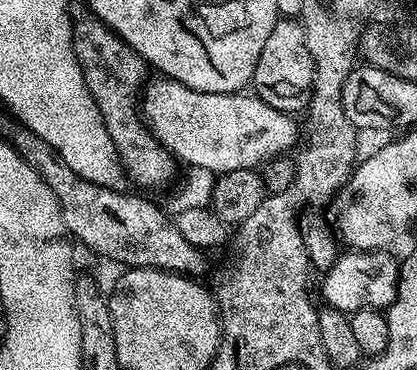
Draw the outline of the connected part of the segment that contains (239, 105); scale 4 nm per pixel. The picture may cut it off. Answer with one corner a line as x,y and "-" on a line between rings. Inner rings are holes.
161,76
159,80
160,81
155,81
155,79
149,80
146,88
143,90
142,117
147,124
149,133
155,137
157,143
159,143
163,149
167,149
168,152
176,158
177,162
184,164
185,161
185,166
209,169
211,173
217,175
223,175
223,173
236,173
239,169
252,169
255,165
257,165
257,167
263,166
265,163
274,160
275,157
279,157
287,154
289,151
295,150
298,142
301,140
302,129
299,124
296,126
297,118
293,116
293,114
283,113
274,107
270,107
261,97
257,97
255,95
249,95
249,97
247,97
247,92
244,91
238,93
203,93
197,89
186,87
180,81
173,81
170,77

